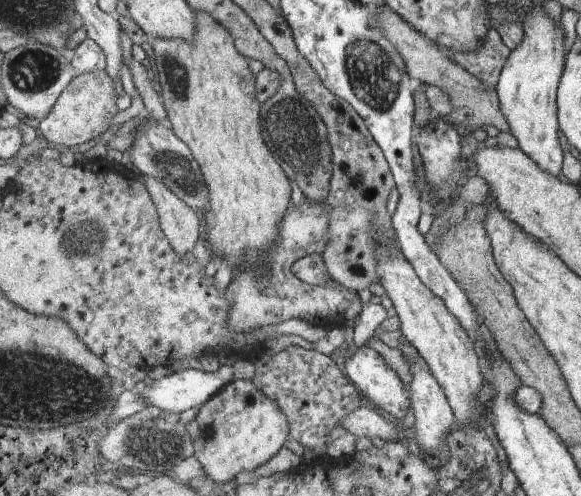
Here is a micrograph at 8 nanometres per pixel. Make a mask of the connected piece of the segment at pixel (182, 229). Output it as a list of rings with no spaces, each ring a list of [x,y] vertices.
[[[148,174],[142,175],[159,211],[164,232],[175,247],[176,253],[186,258],[196,248],[202,220],[198,218],[196,210],[192,210],[184,200],[180,200],[178,195],[174,194],[162,180]]]

